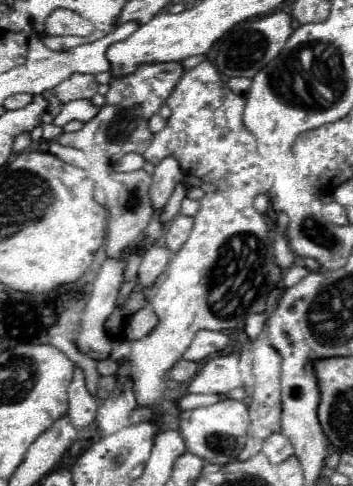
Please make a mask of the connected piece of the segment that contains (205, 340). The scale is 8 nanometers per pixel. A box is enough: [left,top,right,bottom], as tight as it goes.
[185,331,229,361]

